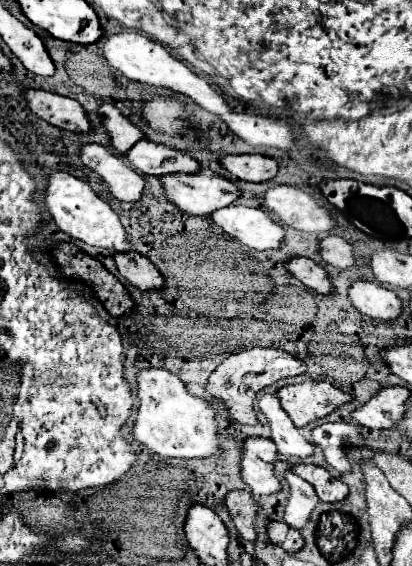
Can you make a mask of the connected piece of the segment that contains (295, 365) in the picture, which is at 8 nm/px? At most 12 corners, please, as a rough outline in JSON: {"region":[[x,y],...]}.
{"region":[[284,350],[230,354],[206,390],[232,420],[258,424],[254,398],[306,364]]}

